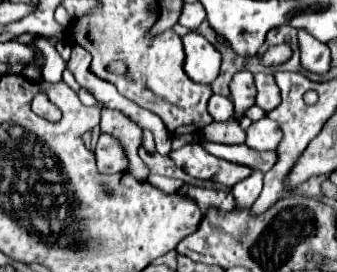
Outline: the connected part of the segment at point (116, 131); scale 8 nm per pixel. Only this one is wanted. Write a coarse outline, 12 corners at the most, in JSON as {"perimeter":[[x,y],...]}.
{"perimeter":[[102,107],[101,132],[118,137],[128,153],[128,171],[146,177],[138,157],[142,127],[118,109]]}

